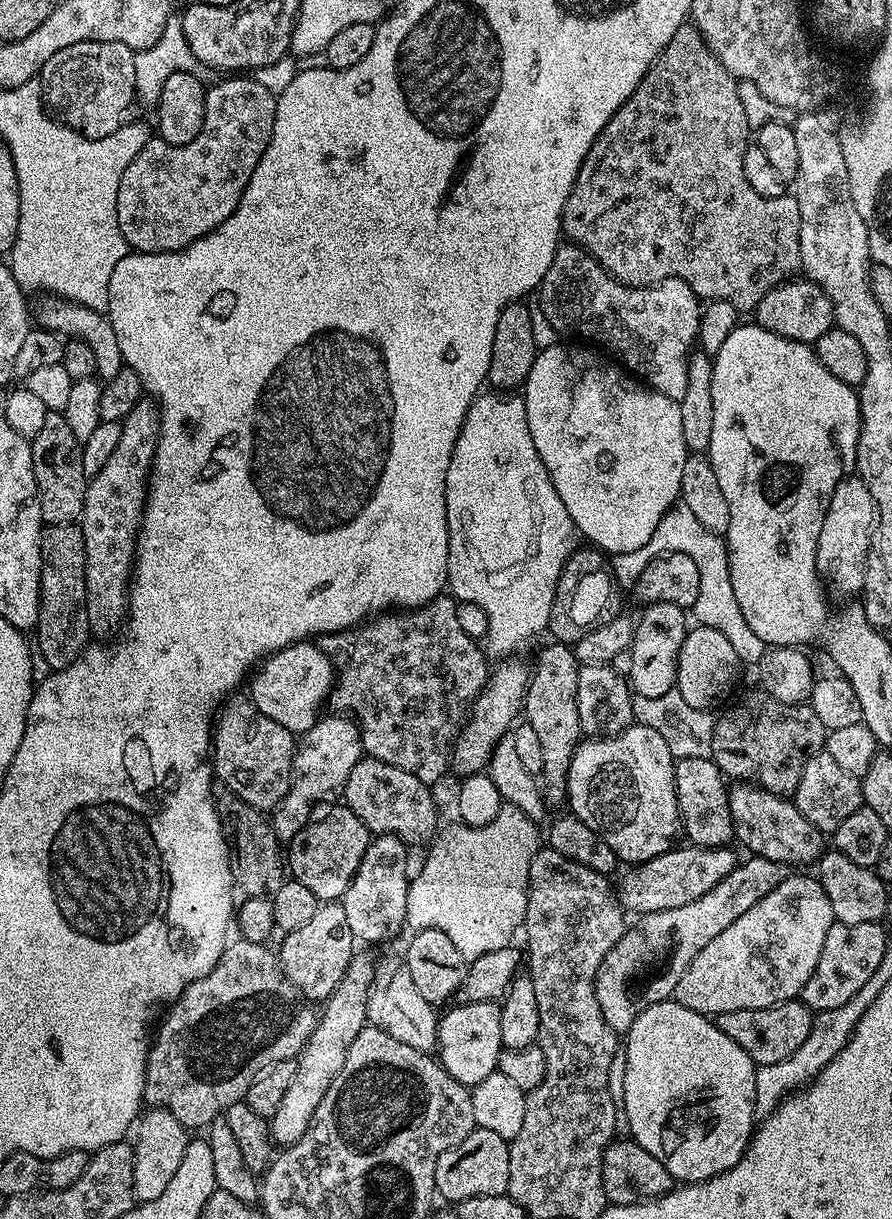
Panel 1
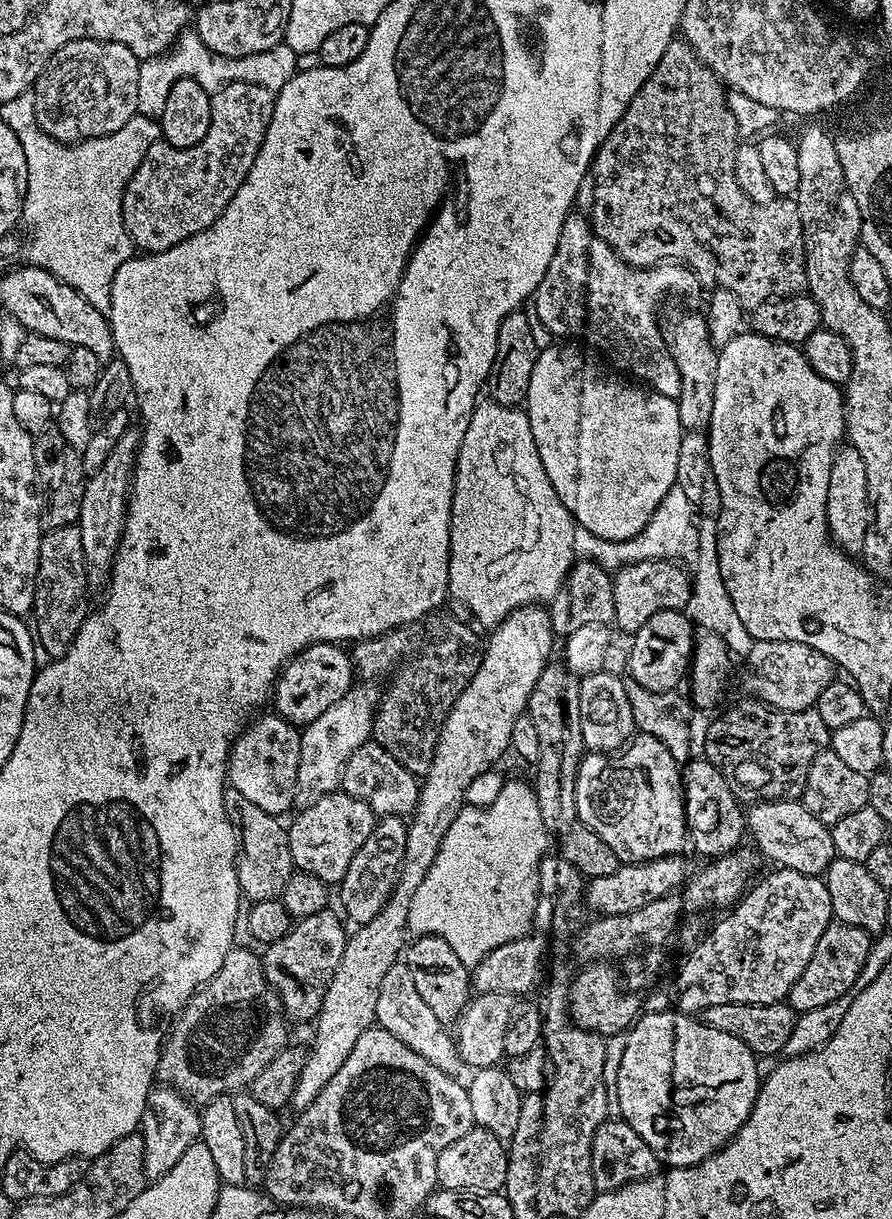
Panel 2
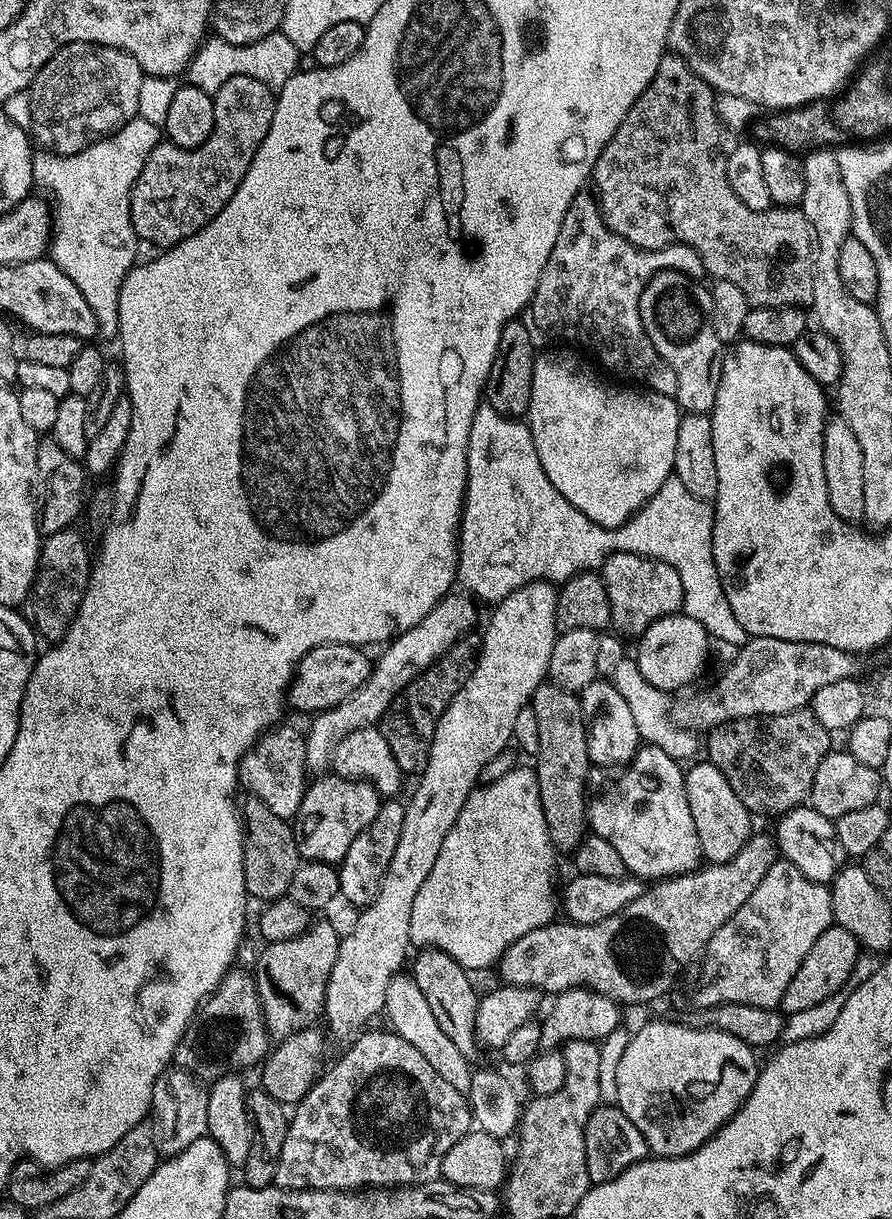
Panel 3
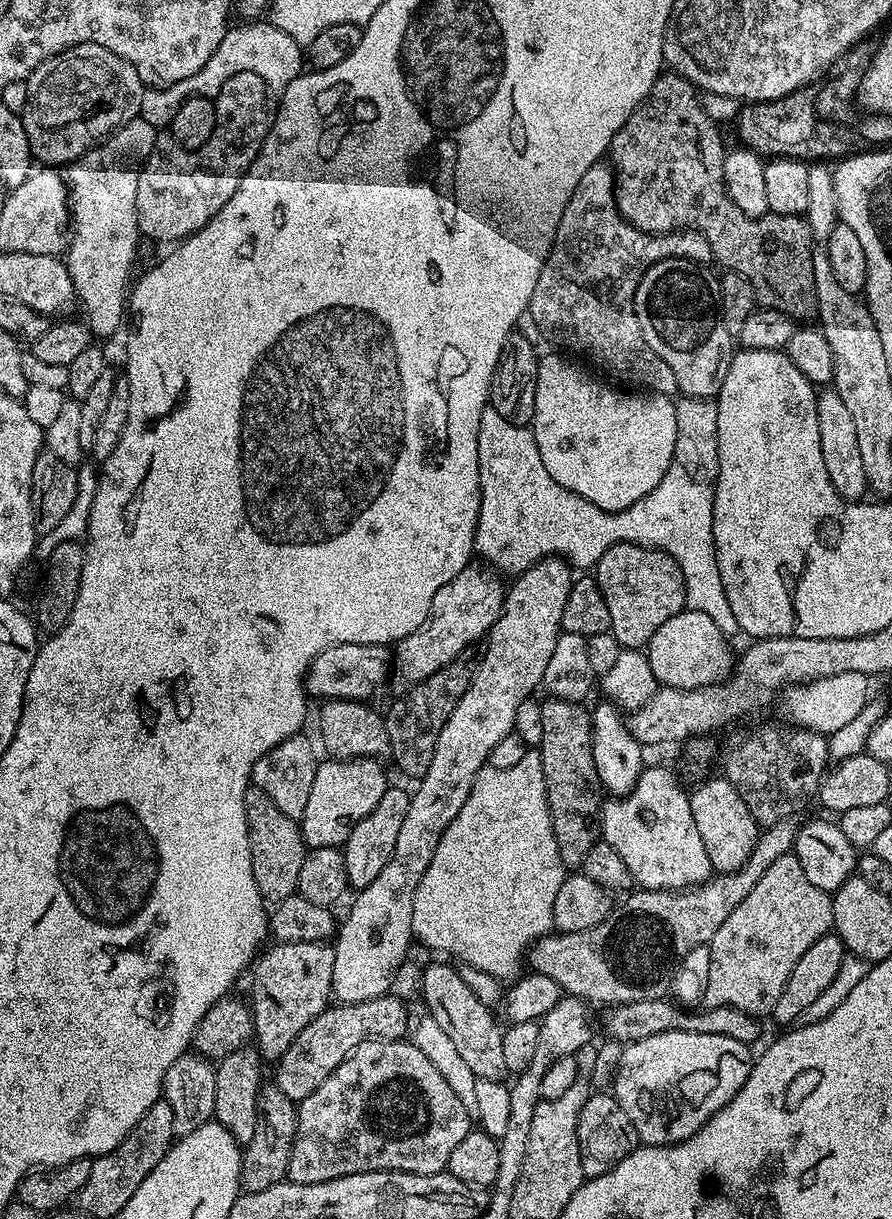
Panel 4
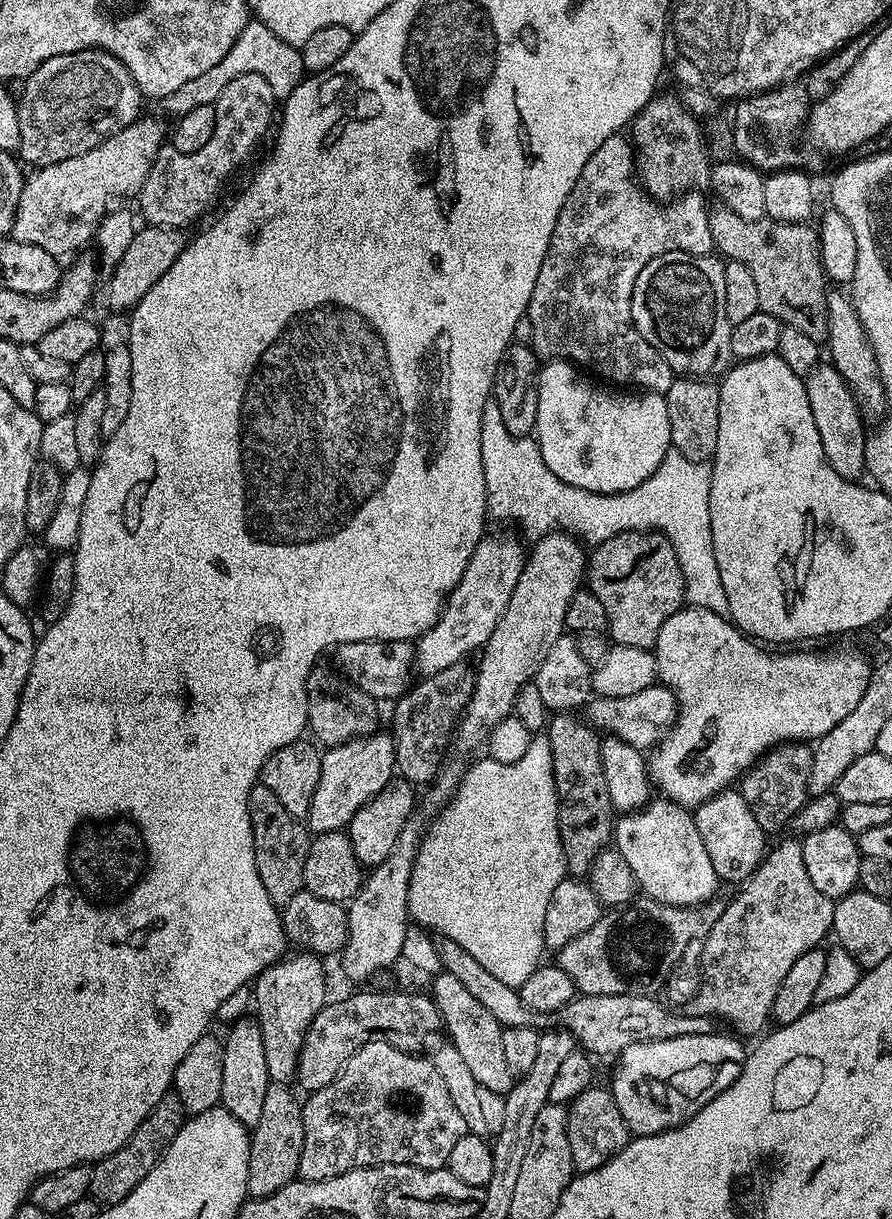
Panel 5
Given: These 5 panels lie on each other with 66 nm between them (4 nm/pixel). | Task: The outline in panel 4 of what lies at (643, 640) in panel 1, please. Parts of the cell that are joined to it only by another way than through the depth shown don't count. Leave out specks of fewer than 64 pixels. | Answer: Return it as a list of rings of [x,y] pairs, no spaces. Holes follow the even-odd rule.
[[[685,610],[674,614],[646,646],[650,670],[654,670],[657,685],[666,688],[705,688],[707,684],[719,684],[733,671],[734,652],[728,649],[729,637],[725,636],[710,614]]]

